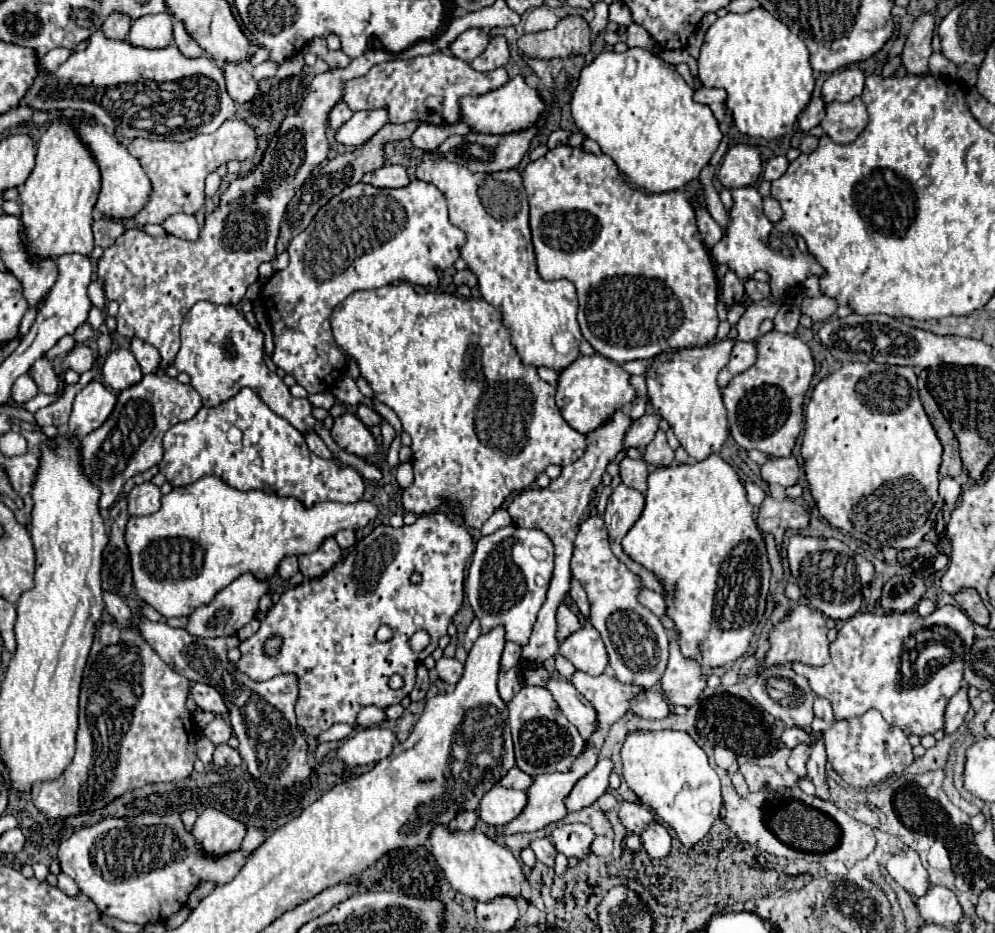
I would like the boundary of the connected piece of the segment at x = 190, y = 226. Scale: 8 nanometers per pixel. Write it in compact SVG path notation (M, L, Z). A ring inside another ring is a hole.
M177 213L177 215L171 215L165 223L163 223L165 231L175 235L175 237L181 237L181 239L187 239L187 241L197 241L199 239L199 223L193 215L185 215L185 213Z

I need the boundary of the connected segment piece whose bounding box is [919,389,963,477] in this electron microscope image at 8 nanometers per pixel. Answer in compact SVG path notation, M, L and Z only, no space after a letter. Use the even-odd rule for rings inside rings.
M921 389L921 401L923 407L937 431L937 437L943 443L943 463L941 463L941 477L959 477L963 473L961 467L961 457L959 457L959 443L955 439L955 433L949 427L949 421L943 417L939 405L935 403L935 399L931 397L931 393L927 389Z

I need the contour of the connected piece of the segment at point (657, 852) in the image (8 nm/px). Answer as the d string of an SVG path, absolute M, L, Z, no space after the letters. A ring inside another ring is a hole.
M651 825L641 835L641 843L651 857L665 857L671 851L671 835L663 825Z

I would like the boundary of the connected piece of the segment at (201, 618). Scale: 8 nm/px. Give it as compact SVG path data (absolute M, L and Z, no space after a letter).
M241 575L237 577L229 587L221 589L217 597L205 605L199 607L189 615L187 631L195 637L219 637L219 635L235 635L241 627L245 627L257 613L259 599L267 593L269 585L265 581L257 581L253 575Z

